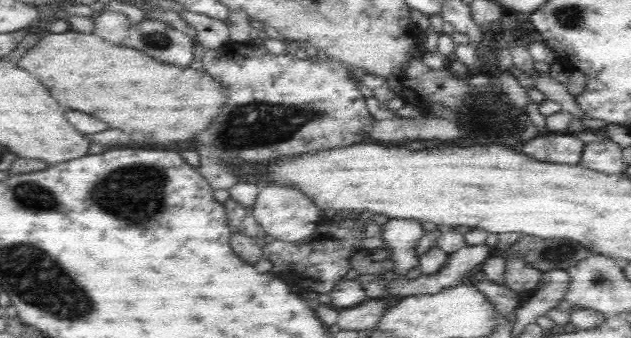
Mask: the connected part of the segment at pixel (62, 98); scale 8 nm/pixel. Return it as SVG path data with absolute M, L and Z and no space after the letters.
M72 30L45 33L17 64L33 74L49 90L52 98L60 102L60 106L92 114L110 128L126 132L132 142L148 146L168 146L194 140L198 134L202 134L202 130L206 130L206 126L210 126L210 122L214 122L228 98L226 90L222 90L222 84L202 70L158 62L135 48L110 44L94 33L80 34Z

